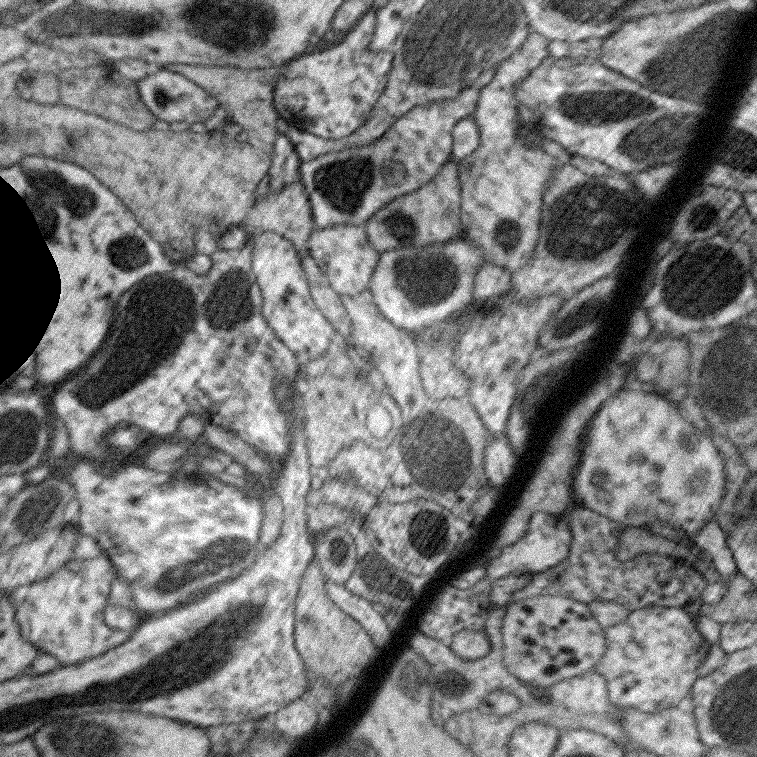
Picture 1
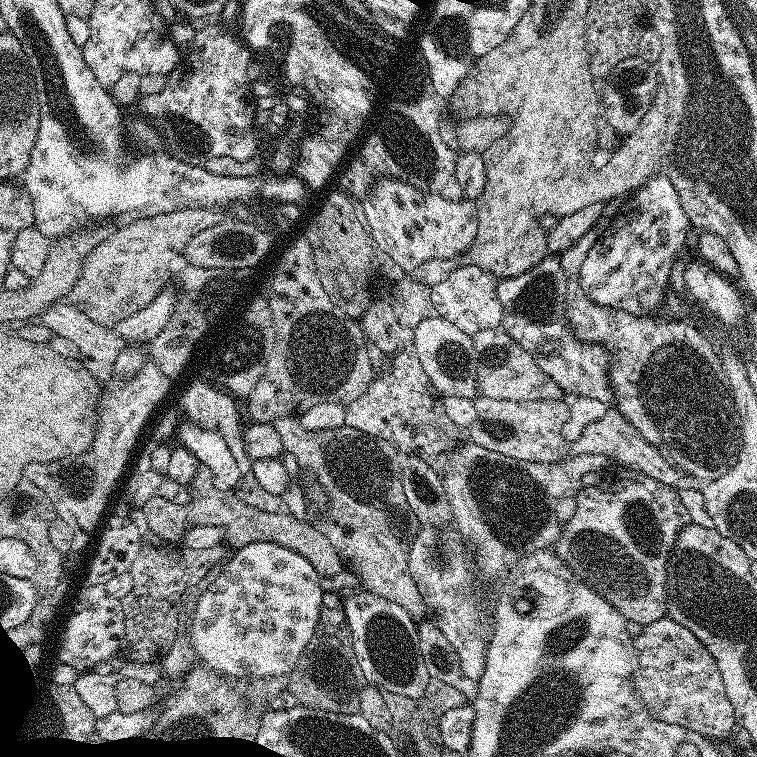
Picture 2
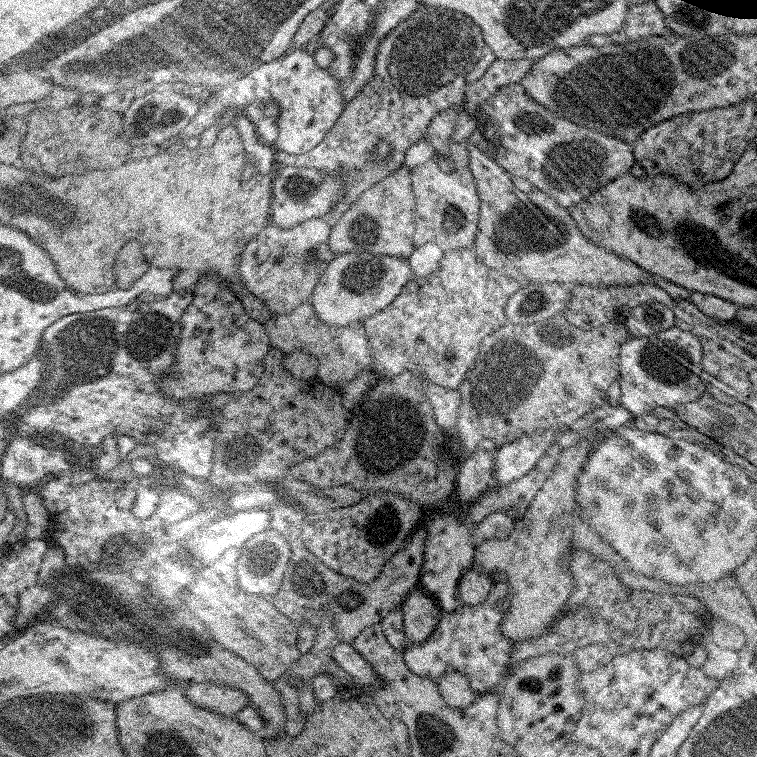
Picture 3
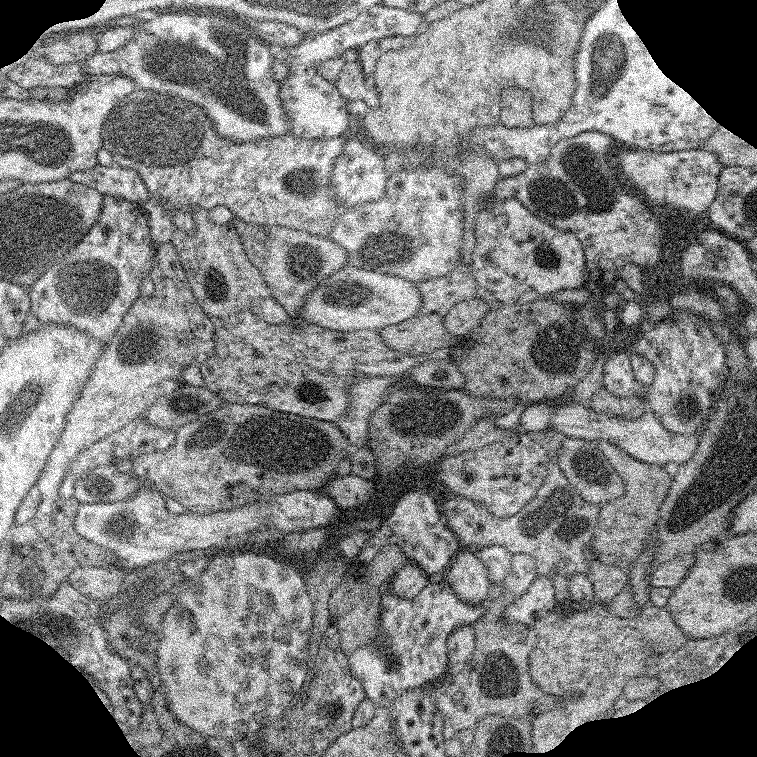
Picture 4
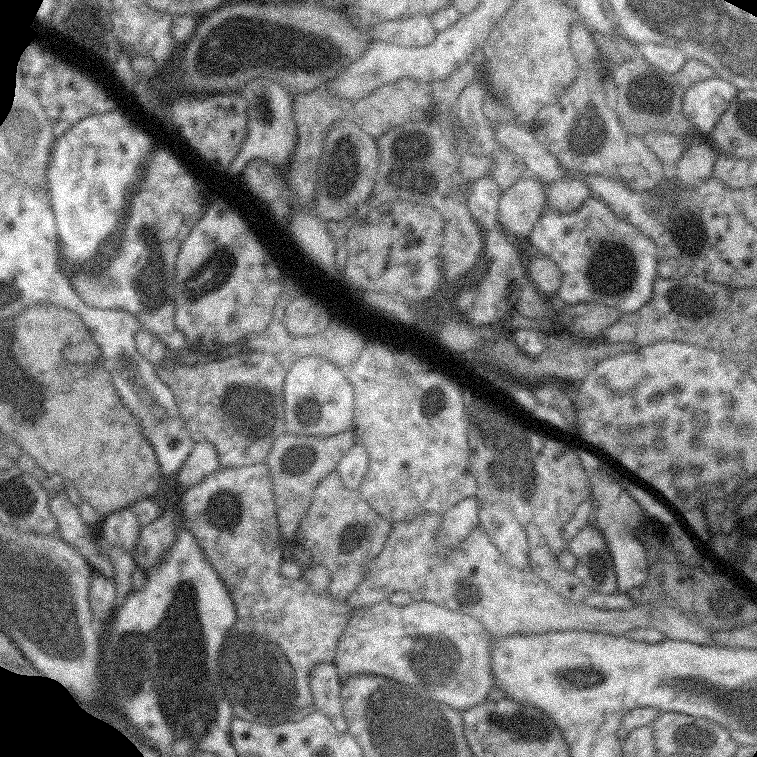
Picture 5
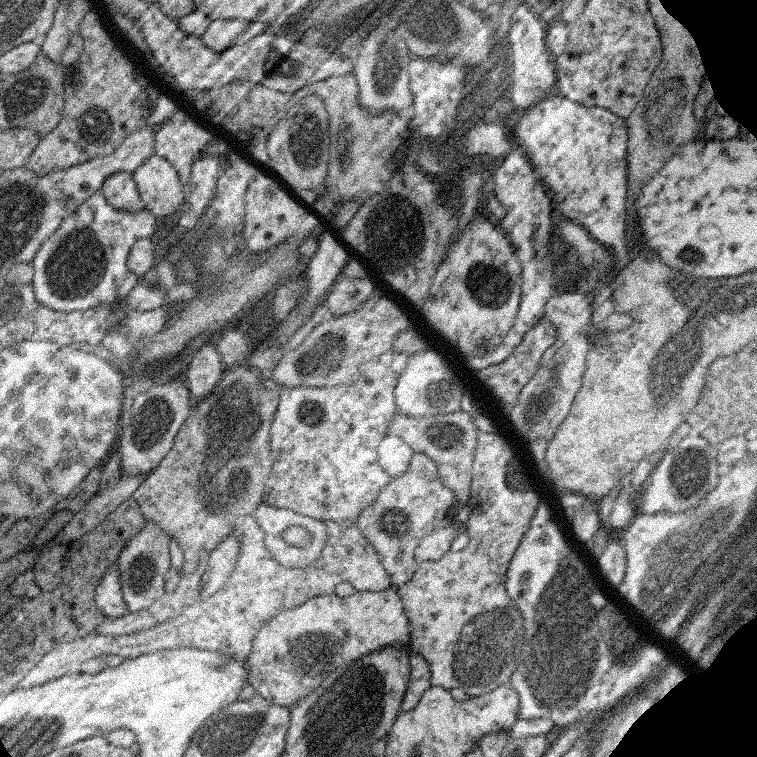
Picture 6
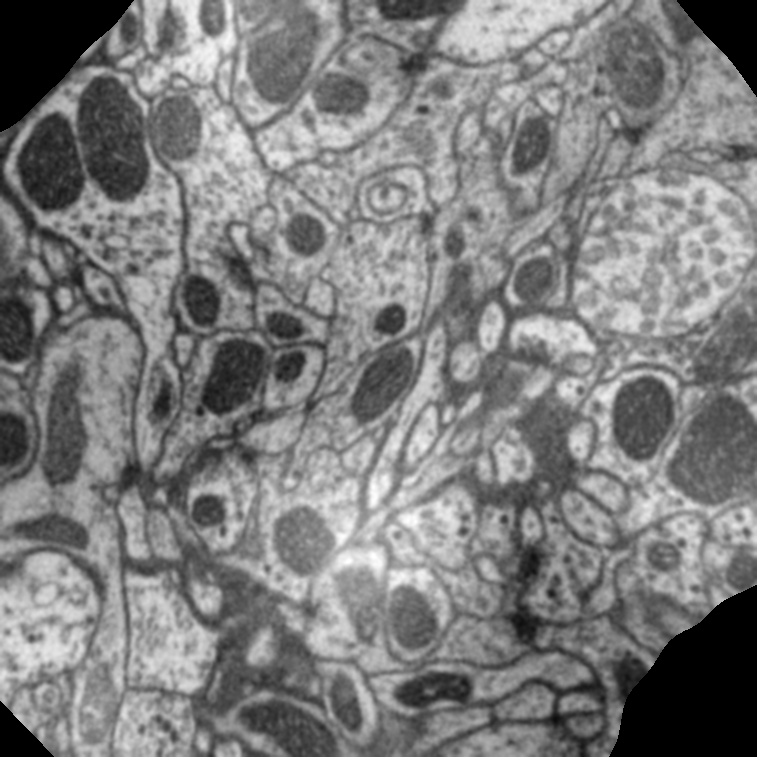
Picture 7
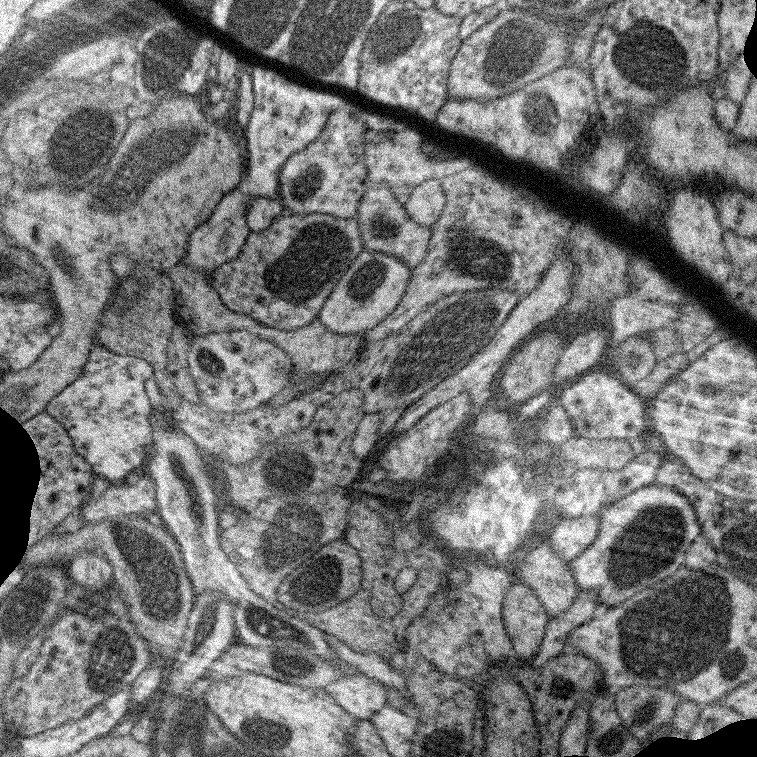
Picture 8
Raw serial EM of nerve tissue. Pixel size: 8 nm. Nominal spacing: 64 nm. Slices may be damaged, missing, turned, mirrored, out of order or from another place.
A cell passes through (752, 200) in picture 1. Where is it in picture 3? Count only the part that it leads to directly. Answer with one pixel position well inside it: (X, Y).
(715, 308)

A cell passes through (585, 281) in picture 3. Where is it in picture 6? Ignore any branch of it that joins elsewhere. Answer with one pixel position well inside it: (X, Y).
(257, 590)

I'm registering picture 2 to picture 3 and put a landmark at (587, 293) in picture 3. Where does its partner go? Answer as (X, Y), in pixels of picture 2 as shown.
(449, 576)

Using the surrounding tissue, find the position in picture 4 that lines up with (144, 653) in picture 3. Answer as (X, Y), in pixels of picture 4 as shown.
(718, 514)

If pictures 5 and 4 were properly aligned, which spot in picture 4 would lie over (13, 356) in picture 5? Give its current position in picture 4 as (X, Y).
(547, 45)

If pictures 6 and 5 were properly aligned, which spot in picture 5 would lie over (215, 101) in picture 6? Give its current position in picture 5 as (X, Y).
(433, 100)

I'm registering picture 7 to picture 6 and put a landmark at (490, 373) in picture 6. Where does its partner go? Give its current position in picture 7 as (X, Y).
(201, 432)

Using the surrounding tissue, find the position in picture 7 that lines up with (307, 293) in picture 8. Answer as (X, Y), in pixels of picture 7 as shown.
(244, 397)

